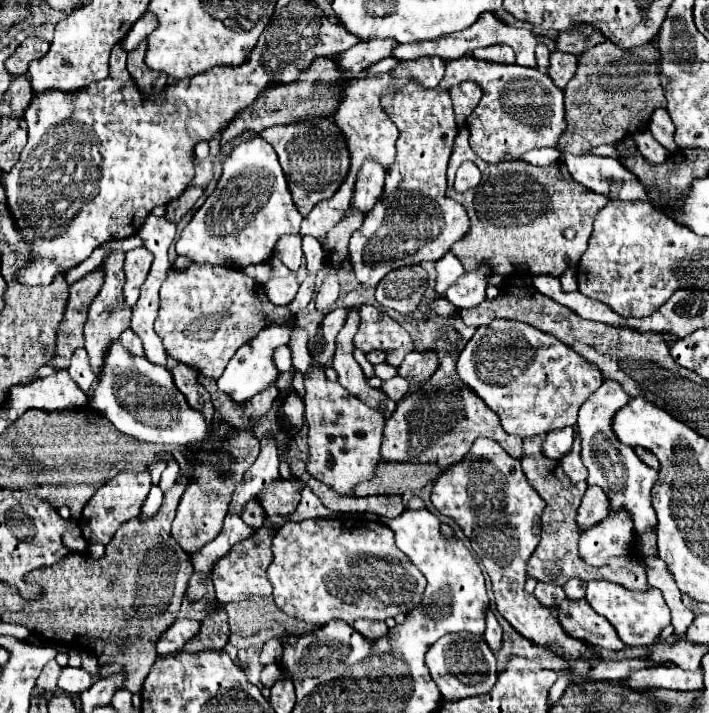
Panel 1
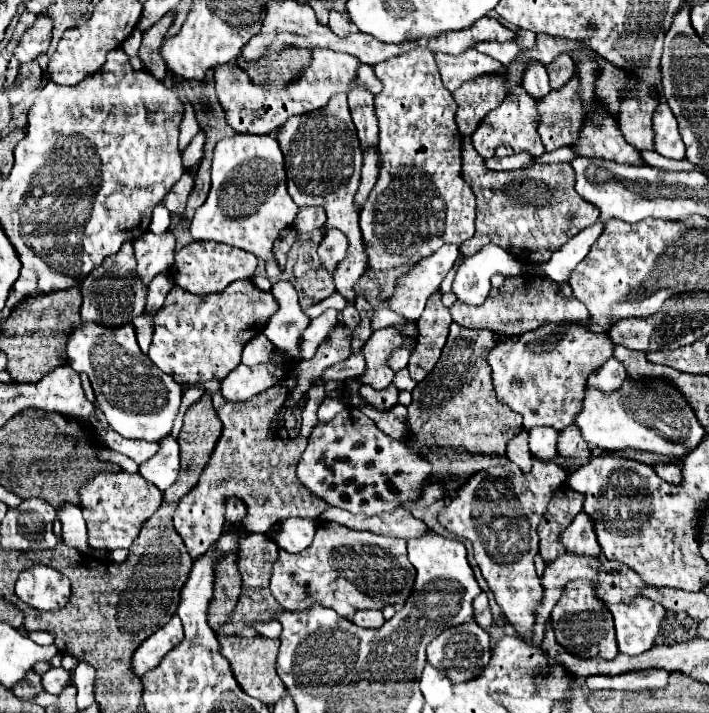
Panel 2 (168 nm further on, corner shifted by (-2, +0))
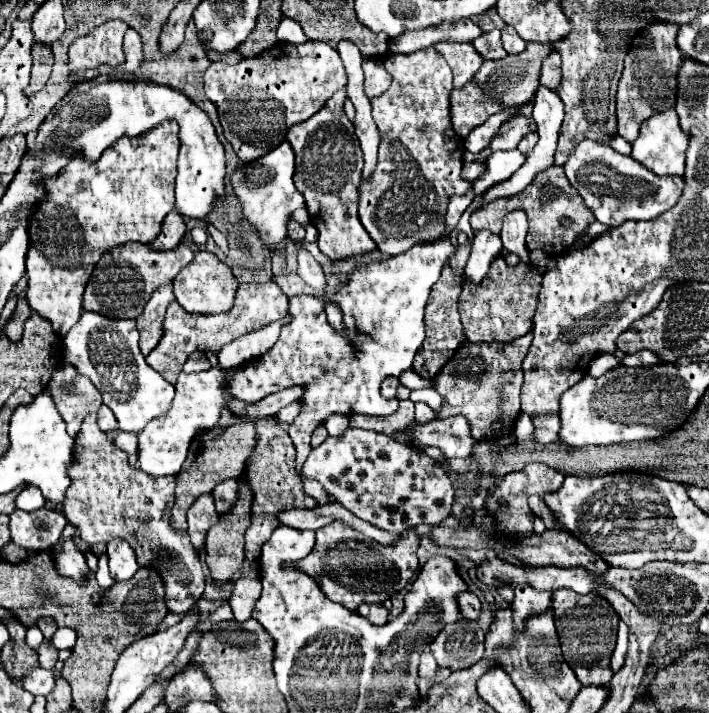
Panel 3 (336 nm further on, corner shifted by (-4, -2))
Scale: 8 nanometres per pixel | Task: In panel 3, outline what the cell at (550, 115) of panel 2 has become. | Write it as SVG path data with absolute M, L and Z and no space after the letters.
M516 117L516 119L512 119L512 121L508 121L508 123L504 123L502 125L502 129L498 131L498 135L494 137L494 141L492 141L492 145L486 149L486 151L482 151L482 155L478 157L478 155L470 155L468 151L464 153L464 161L468 163L468 161L476 161L476 159L480 159L480 161L484 161L492 151L496 151L496 149L516 149L516 145L520 143L520 139L526 135L526 133L532 133L536 129L536 121L532 119L532 117Z

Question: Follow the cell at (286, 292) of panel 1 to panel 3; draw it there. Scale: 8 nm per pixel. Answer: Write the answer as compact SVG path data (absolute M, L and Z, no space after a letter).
M330 415L326 421L324 421L324 427L328 429L328 435L332 437L340 437L342 431L348 427L350 419L346 415Z

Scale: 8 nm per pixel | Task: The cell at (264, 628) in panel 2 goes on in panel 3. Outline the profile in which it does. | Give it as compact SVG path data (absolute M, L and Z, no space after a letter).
M252 569L234 583L234 591L232 591L232 597L230 597L230 607L232 607L234 619L238 623L246 623L250 619L254 603L260 597L260 591L262 591L260 579Z

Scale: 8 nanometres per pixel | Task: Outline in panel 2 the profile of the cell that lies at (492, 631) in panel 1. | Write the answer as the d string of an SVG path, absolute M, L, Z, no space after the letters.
M480 593L474 601L472 601L472 607L474 607L474 621L488 629L492 625L492 613L490 613L490 605L488 605L488 597L486 593Z

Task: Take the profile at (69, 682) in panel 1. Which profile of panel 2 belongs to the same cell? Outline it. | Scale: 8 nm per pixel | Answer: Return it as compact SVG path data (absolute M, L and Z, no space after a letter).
M50 667L42 675L42 687L44 687L44 691L58 695L62 691L62 685L70 685L70 673L64 671L62 667Z

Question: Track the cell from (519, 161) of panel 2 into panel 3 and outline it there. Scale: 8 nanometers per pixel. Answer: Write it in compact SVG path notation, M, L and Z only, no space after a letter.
M476 161L466 163L464 169L462 169L462 177L468 179L468 181L476 181L480 175L484 175L484 163L486 161L482 161L482 163L476 163Z

